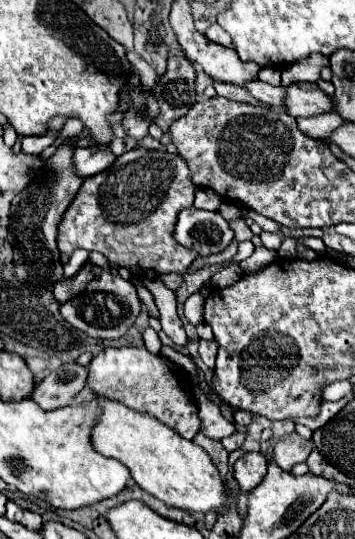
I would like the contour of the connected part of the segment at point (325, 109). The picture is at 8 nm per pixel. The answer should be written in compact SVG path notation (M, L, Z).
M316 83L290 85L284 105L294 117L314 117L334 111L334 99L328 97Z

